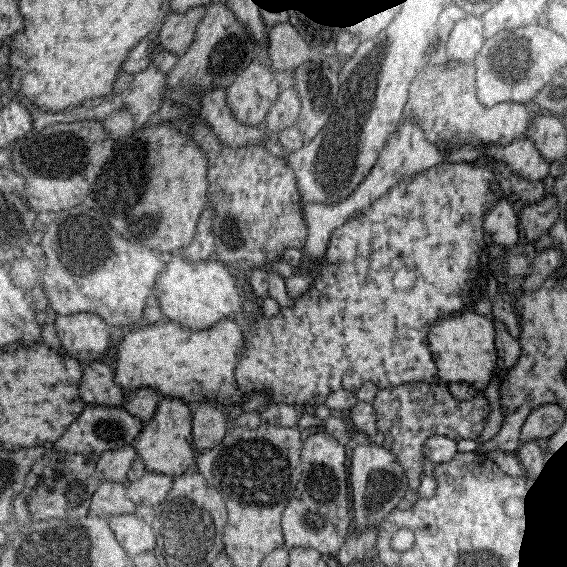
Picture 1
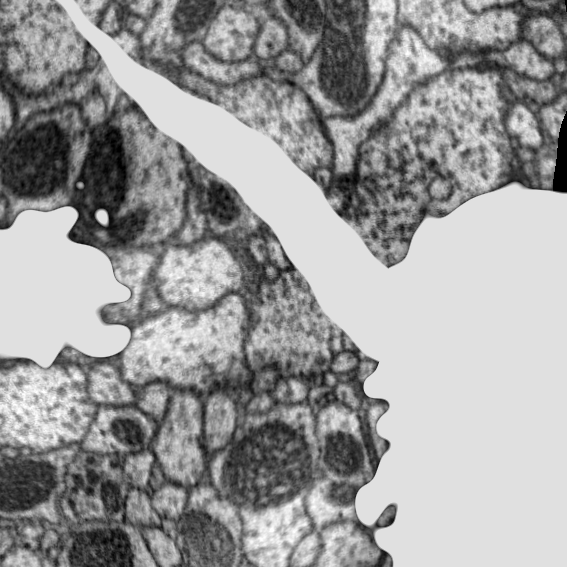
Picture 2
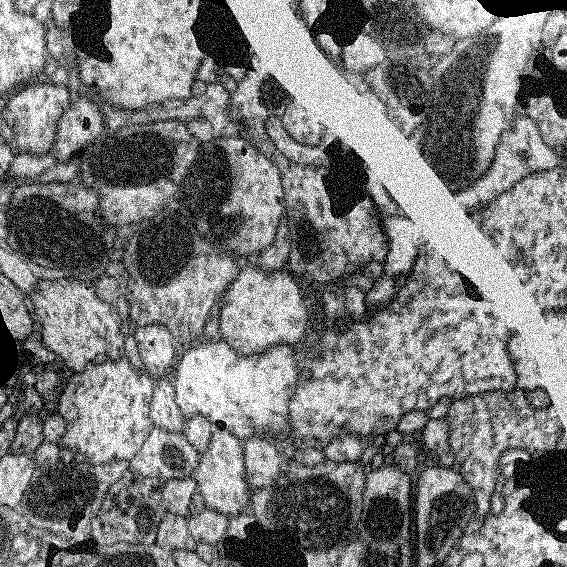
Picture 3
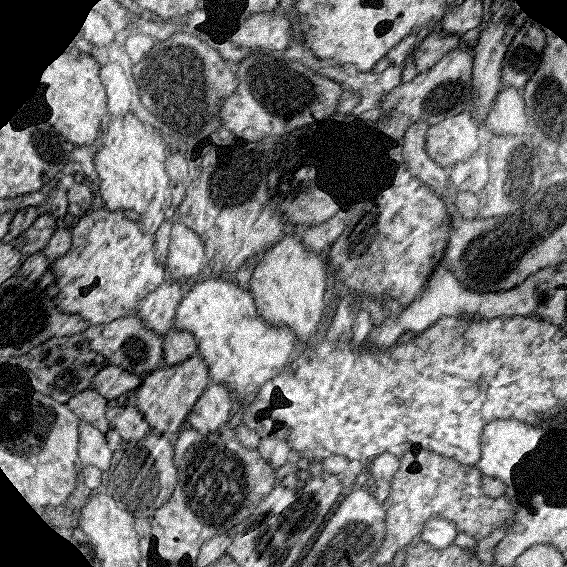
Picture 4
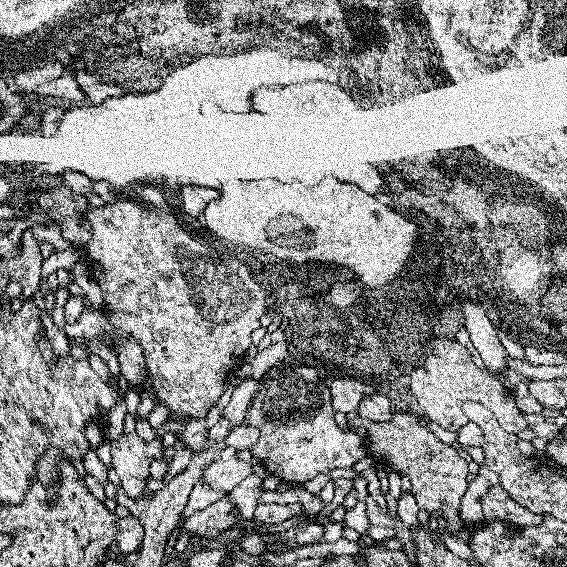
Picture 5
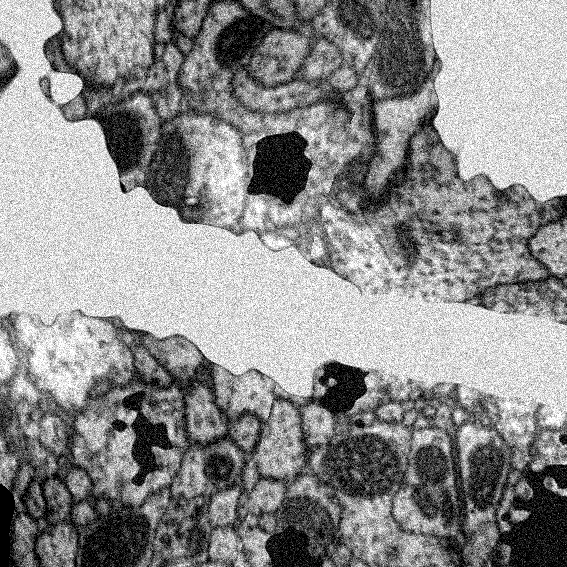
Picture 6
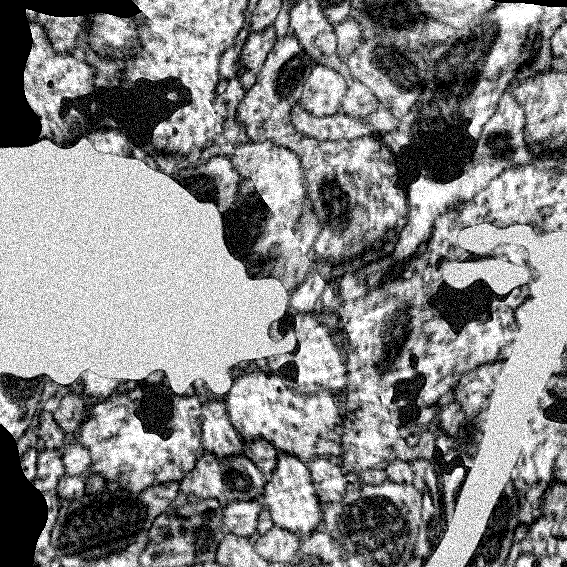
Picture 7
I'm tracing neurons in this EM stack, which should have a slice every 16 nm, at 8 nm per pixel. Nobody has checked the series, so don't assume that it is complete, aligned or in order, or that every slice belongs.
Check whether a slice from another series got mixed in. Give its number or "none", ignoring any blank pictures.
5

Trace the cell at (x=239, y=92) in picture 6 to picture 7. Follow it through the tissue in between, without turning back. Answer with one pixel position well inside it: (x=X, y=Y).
(x=329, y=128)

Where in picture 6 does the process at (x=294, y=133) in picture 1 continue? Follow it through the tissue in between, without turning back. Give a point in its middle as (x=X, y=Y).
(x=345, y=78)

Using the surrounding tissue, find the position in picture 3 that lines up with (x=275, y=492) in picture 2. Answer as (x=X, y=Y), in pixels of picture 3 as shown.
(x=314, y=540)

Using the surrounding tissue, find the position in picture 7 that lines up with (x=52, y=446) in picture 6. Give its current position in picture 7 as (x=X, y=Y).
(x=63, y=421)

